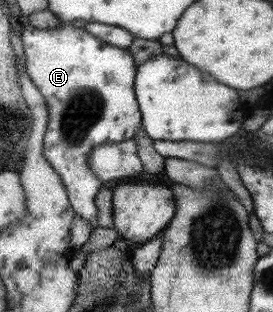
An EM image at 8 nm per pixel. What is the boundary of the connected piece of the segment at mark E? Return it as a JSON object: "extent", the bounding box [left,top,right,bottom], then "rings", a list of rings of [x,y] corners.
{"extent":[21,22,143,229],"rings":[[[71,22],[59,23],[59,27],[55,27],[55,29],[37,29],[37,27],[33,27],[33,25],[29,24],[23,31],[21,39],[24,45],[23,60],[27,72],[31,76],[33,83],[39,88],[41,95],[44,95],[49,107],[48,132],[44,136],[44,152],[46,159],[48,159],[48,163],[56,169],[56,172],[62,177],[62,180],[64,180],[75,213],[81,215],[85,221],[89,221],[89,225],[93,225],[91,226],[91,229],[97,229],[98,205],[96,204],[96,199],[100,190],[103,189],[101,187],[103,181],[97,179],[97,177],[94,176],[93,171],[91,171],[91,168],[88,167],[88,157],[99,145],[104,145],[105,143],[117,143],[135,138],[136,132],[140,131],[141,127],[143,127],[143,115],[140,111],[140,105],[137,101],[135,92],[136,73],[138,68],[136,67],[133,55],[129,53],[128,49],[121,49],[120,47],[105,43],[104,40],[99,39],[99,37],[95,35],[91,35],[91,33],[85,31],[83,28],[75,27]]]}

